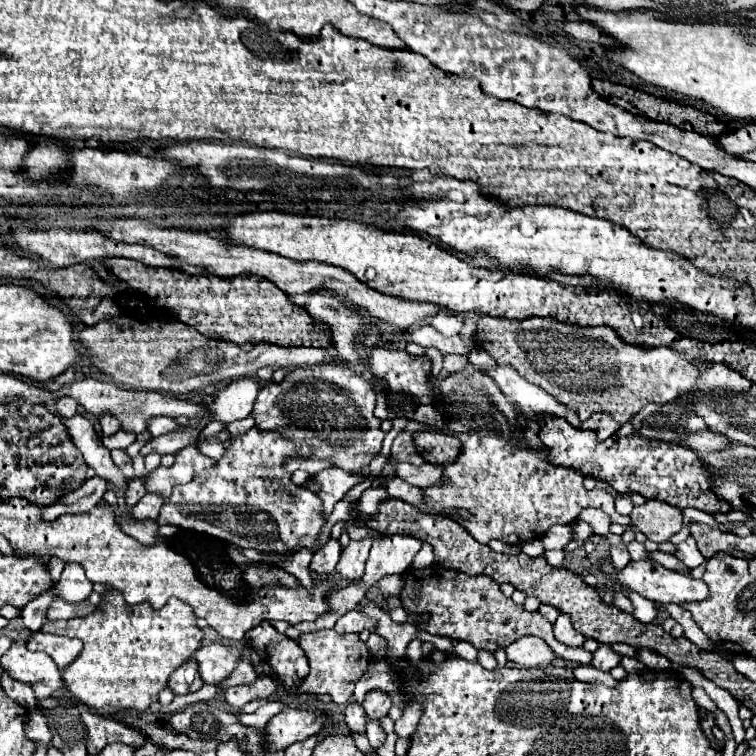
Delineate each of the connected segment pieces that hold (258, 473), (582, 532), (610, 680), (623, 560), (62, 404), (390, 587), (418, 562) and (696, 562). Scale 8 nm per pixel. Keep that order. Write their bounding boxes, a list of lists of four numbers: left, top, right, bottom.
[[157,426,327,554],[573,522,595,542],[573,666,617,688],[611,542,631,566],[55,396,77,418],[379,576,401,596],[411,544,433,568],[673,536,705,568]]

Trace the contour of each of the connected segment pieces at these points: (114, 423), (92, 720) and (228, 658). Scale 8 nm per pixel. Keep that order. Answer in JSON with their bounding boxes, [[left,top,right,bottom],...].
[[99,414,121,436],[81,712,147,754],[195,642,239,684]]

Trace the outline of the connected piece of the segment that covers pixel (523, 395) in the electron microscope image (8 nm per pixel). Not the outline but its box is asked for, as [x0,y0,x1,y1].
[479,364,581,426]

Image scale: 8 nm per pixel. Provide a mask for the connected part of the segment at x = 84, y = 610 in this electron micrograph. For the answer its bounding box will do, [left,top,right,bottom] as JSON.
[47,592,101,620]

